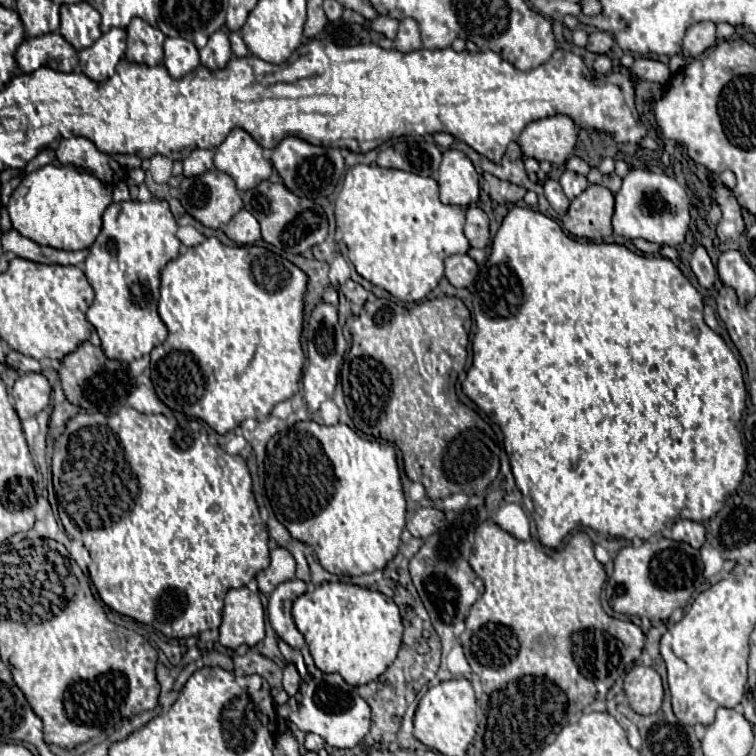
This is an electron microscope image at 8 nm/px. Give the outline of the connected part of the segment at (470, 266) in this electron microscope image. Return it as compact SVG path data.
M454 254L444 262L446 278L456 288L466 288L478 274L476 262L468 254Z

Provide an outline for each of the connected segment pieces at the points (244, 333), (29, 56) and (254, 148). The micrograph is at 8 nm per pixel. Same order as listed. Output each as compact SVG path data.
M210 236L202 244L194 248L186 248L176 260L170 260L166 268L162 270L162 284L160 284L160 300L158 300L158 314L162 322L168 328L168 338L164 346L158 346L152 350L152 382L156 388L158 398L172 410L182 412L186 416L194 416L204 420L210 428L214 428L218 434L228 434L232 428L240 426L248 418L260 418L270 414L270 410L288 398L292 398L298 390L298 382L302 376L304 366L304 352L300 346L300 334L302 334L302 320L304 320L304 292L306 292L306 274L296 268L286 258L270 252L268 248L260 246L224 246L218 238Z
M58 32L26 38L16 50L16 62L22 74L30 74L40 66L58 72L80 72L78 52Z
M234 128L216 148L214 166L232 176L242 192L256 188L272 174L272 164L262 156L262 146L242 128Z

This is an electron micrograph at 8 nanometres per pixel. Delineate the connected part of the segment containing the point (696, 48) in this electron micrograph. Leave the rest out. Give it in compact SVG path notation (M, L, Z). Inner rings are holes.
M698 22L686 30L682 54L686 58L700 56L714 42L716 42L716 24L714 22Z

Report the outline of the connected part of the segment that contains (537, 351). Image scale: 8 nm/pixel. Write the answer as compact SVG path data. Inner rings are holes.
M514 206L492 242L492 252L476 278L474 290L476 334L472 340L474 362L462 384L464 394L484 410L504 434L504 450L510 456L510 468L518 490L534 502L534 522L538 540L546 548L556 548L562 538L576 528L592 528L604 538L640 538L670 530L680 518L708 522L726 504L726 498L738 488L747 469L747 452L738 424L746 408L746 386L740 362L726 342L702 320L702 296L680 272L676 264L659 254L646 255L620 244L580 242L562 232L548 216Z

